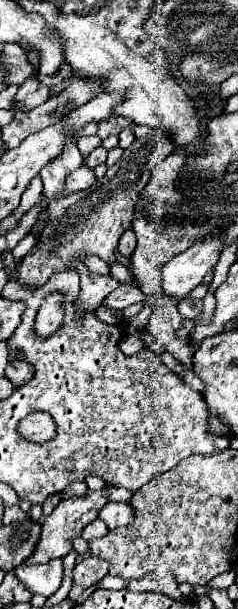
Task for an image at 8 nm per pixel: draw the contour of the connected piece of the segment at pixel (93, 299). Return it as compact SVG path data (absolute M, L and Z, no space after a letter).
M84 264L76 266L76 272L80 274L80 292L74 306L76 306L76 318L80 318L84 310L96 310L102 304L102 300L112 290L118 288L120 282L116 282L112 276L98 276L90 272Z

